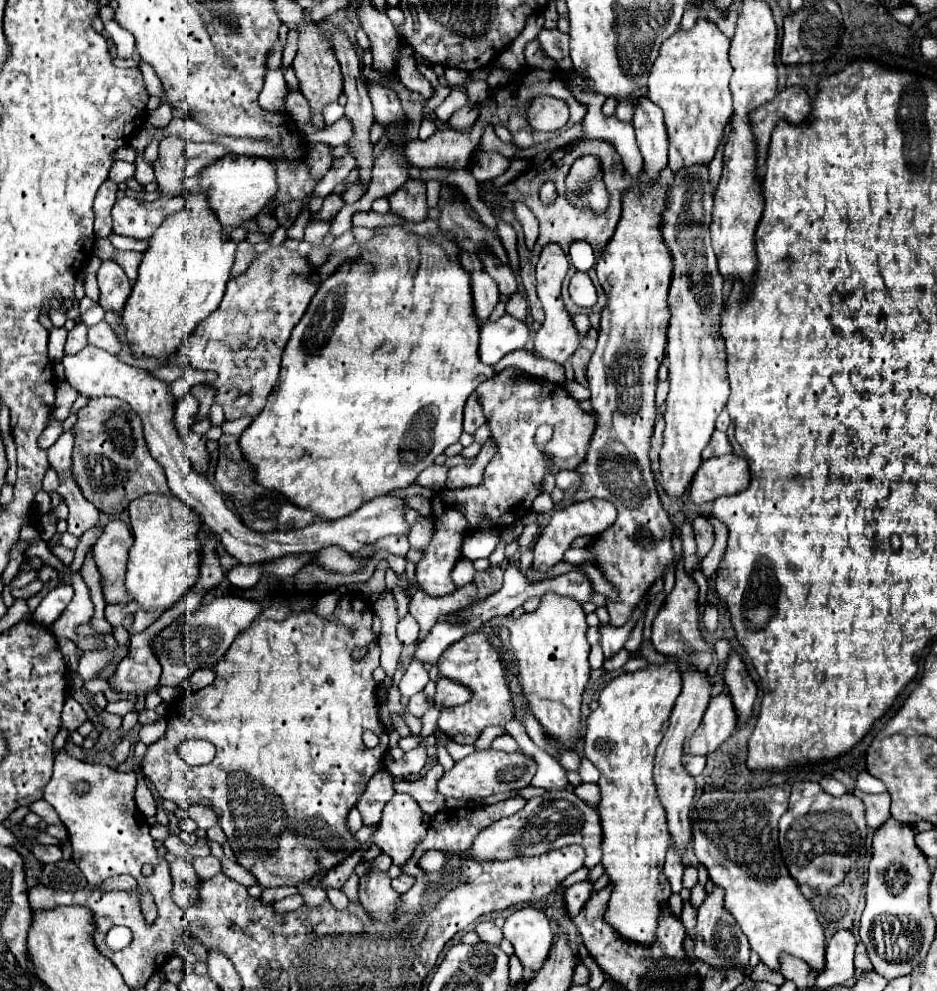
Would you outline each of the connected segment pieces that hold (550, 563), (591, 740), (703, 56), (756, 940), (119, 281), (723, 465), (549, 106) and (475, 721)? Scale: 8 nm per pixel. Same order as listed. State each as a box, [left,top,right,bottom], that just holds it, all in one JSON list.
[[532,499,616,573],[584,661,682,947],[648,19,732,173],[692,787,826,971],[98,261,132,311],[690,453,750,505],[528,97,568,131],[438,633,514,745]]

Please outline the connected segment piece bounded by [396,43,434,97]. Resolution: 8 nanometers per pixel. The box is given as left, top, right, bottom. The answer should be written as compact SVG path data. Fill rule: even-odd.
M400 43L400 57L396 57L396 73L398 73L398 79L408 89L412 89L412 91L416 91L416 93L420 93L424 97L432 97L432 93L434 93L432 85L418 71L414 49L408 49L406 43Z

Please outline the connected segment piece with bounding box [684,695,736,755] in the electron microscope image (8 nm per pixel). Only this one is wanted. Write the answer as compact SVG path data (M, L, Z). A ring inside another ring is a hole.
M718 695L710 701L700 727L684 743L686 755L710 755L716 751L736 729L736 711L730 695Z

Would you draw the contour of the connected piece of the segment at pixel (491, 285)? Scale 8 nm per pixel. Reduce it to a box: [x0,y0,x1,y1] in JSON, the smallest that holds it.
[470,271,498,321]

